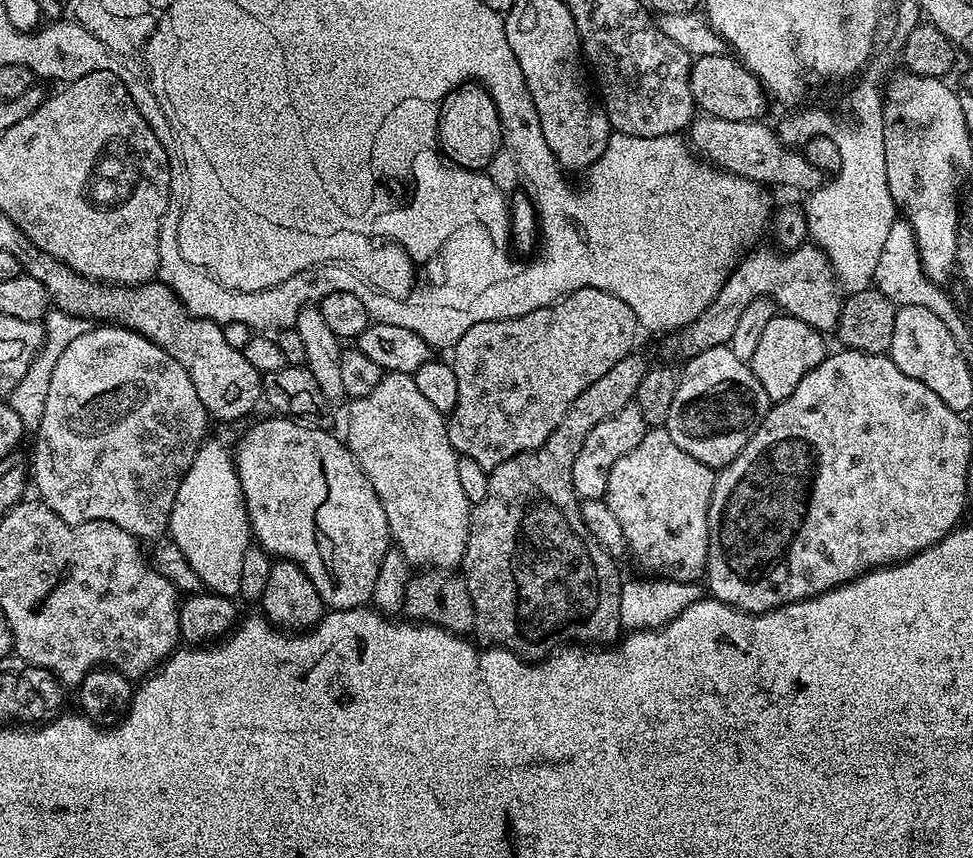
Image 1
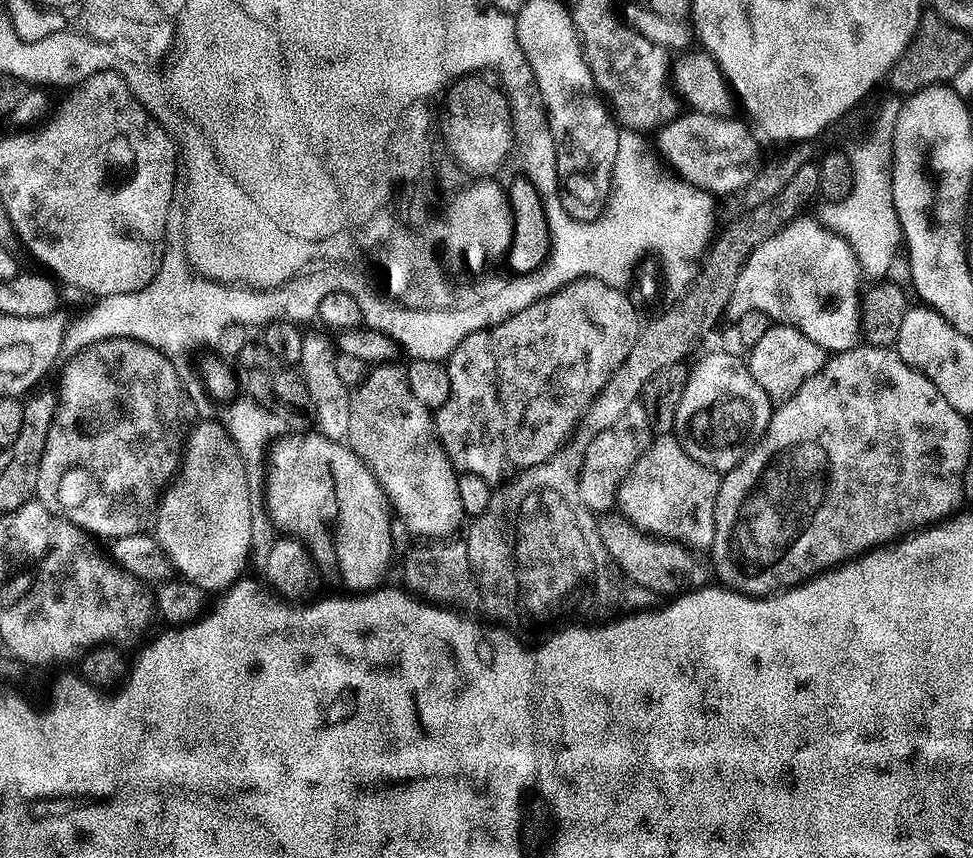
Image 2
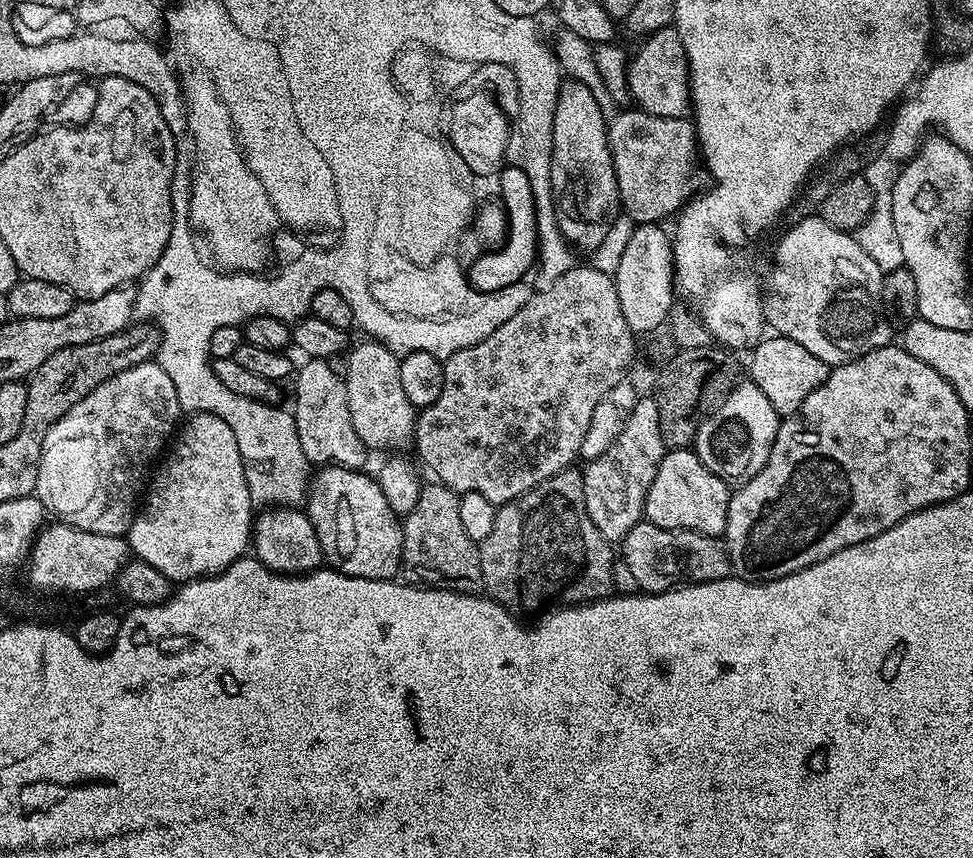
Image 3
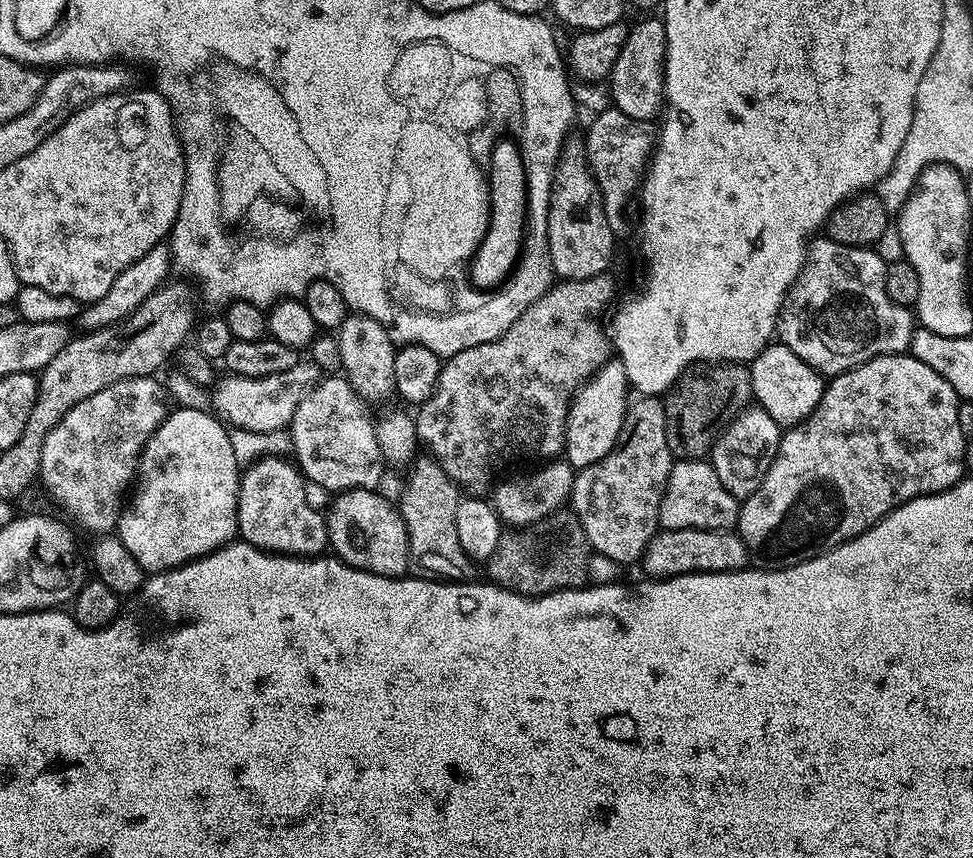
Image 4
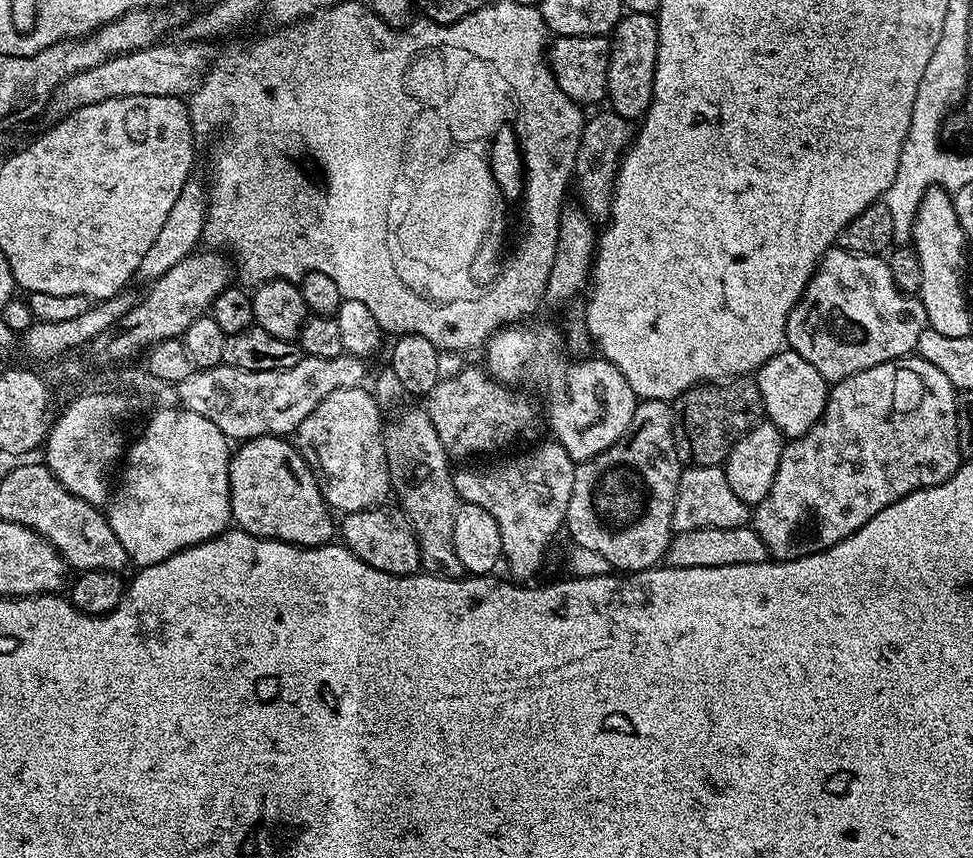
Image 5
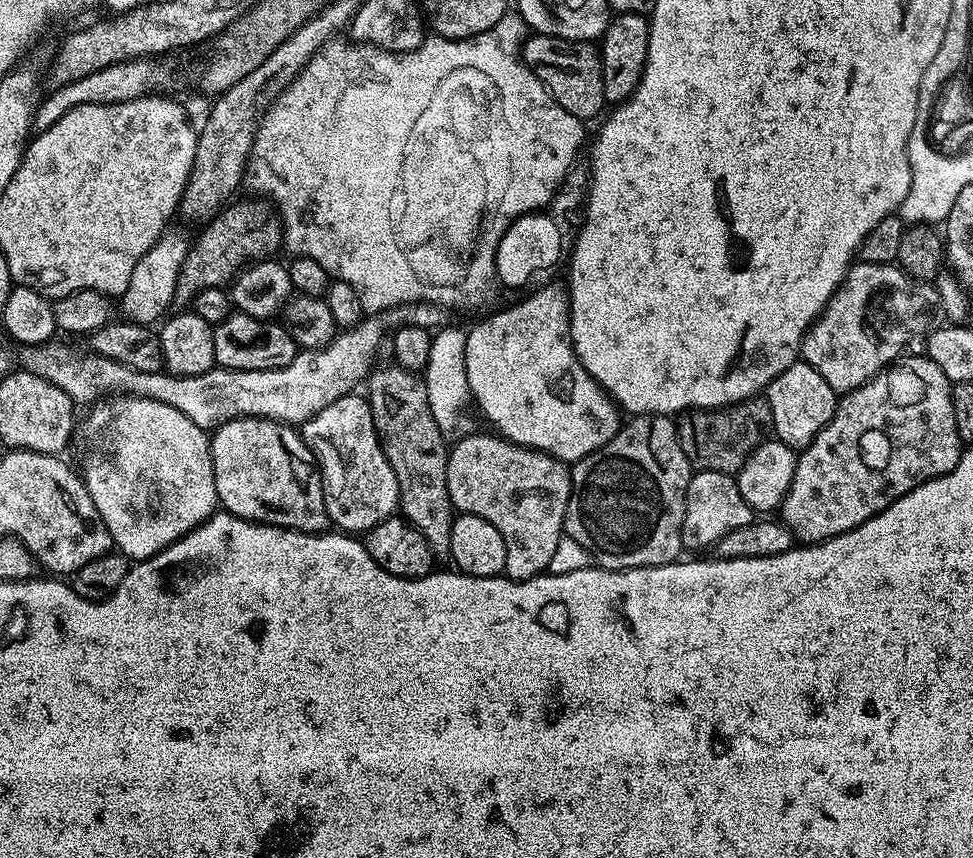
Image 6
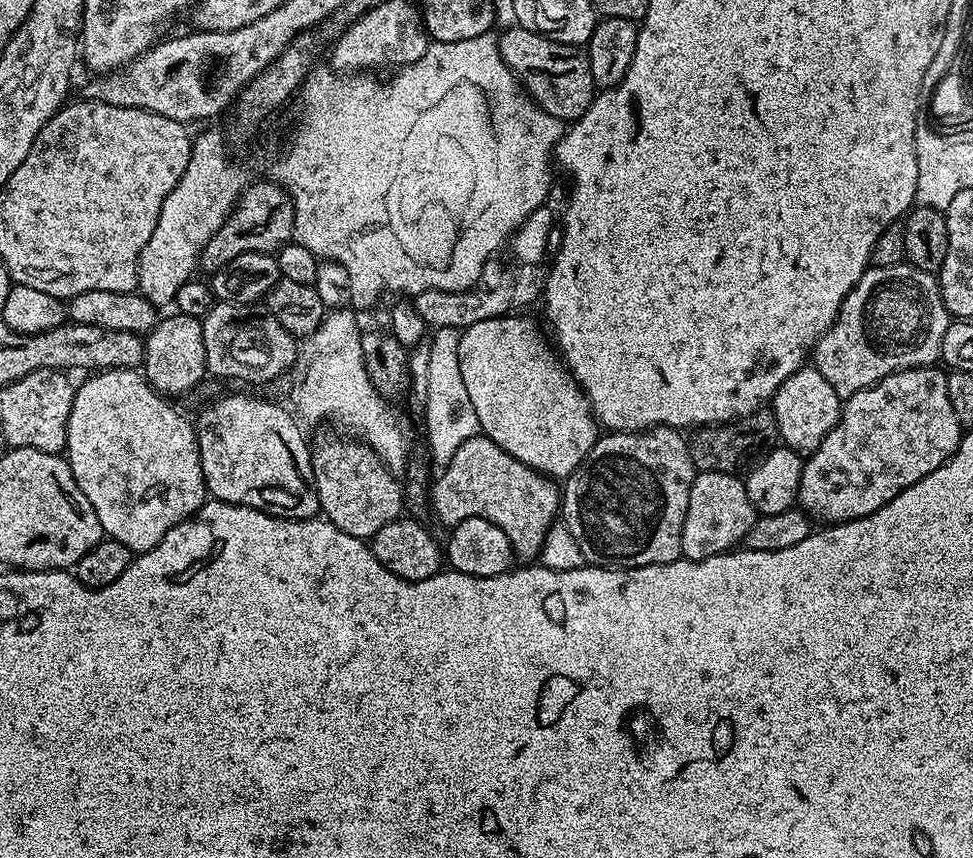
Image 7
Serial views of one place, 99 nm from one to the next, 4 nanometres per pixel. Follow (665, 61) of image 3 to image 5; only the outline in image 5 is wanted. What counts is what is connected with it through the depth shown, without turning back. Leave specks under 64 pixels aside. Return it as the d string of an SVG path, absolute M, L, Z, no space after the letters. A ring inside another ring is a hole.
M628 12L621 15L610 36L612 53L608 67L606 100L611 111L622 118L636 122L647 112L652 101L654 70L658 54L658 26L656 16L651 12Z

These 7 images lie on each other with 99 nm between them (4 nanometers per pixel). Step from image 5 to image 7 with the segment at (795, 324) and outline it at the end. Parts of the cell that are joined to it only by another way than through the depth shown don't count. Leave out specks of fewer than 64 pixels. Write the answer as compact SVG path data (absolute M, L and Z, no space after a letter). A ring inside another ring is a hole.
M907 262L895 264L893 268L869 266L854 290L846 294L835 322L821 334L814 349L814 366L834 386L834 394L846 401L858 394L858 390L877 384L899 369L935 365L940 360L942 338L949 323L948 311L940 297L940 282L933 273L918 270Z

